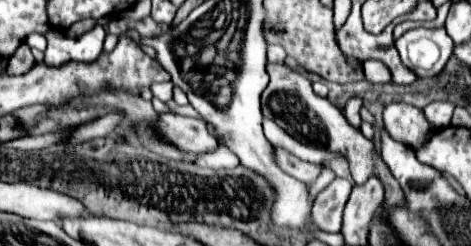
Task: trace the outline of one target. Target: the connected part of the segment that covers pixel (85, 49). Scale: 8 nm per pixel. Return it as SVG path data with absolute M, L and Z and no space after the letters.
M96 25L92 31L80 35L78 39L68 39L58 29L50 29L46 33L48 44L44 51L46 53L44 61L48 65L64 65L68 61L92 63L102 53L104 37L106 37L106 31L100 25Z

